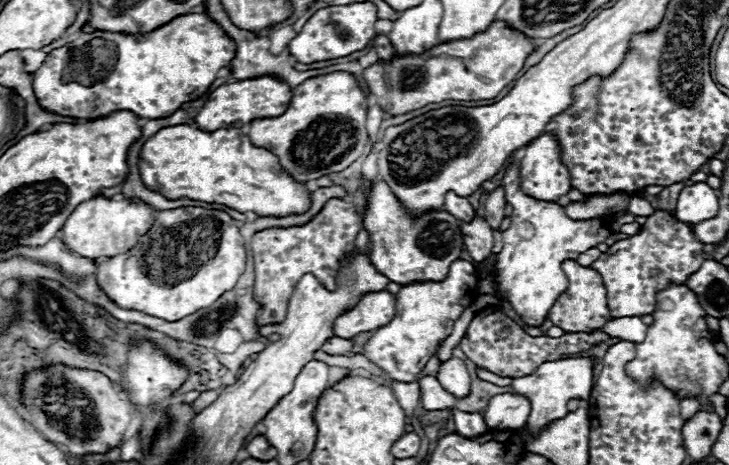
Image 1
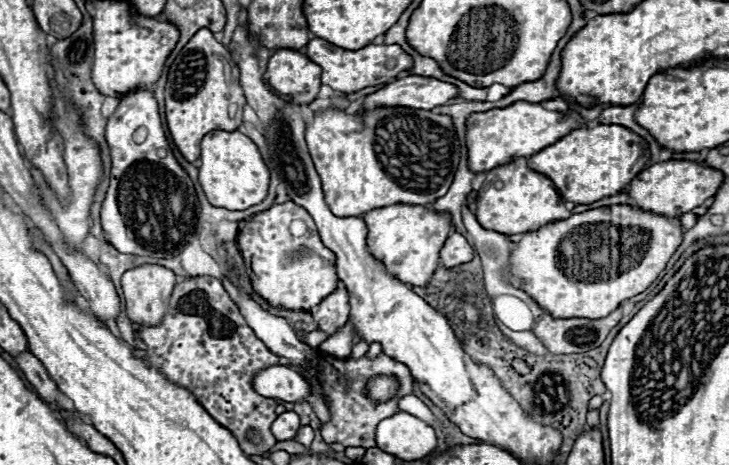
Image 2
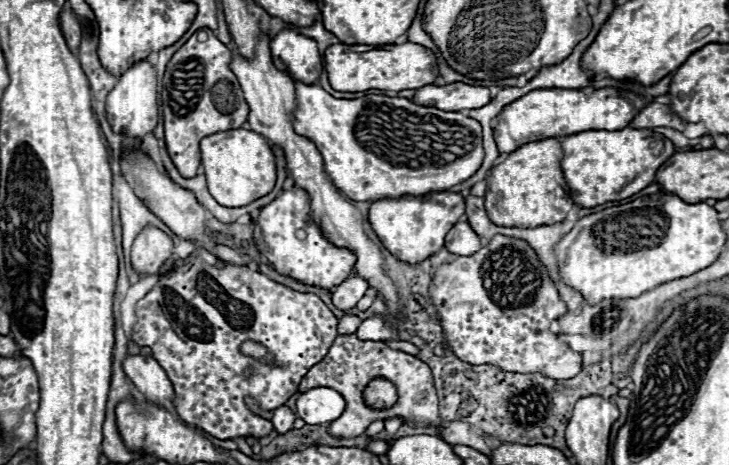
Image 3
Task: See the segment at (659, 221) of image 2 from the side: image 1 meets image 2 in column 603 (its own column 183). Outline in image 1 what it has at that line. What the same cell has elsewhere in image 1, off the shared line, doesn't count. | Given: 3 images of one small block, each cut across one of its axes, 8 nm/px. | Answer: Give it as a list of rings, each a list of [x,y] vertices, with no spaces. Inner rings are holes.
[[[188,206],[158,210],[152,230],[132,250],[96,266],[96,280],[102,292],[120,308],[174,322],[212,306],[224,292],[234,288],[244,266],[246,250],[236,220],[220,210]]]

